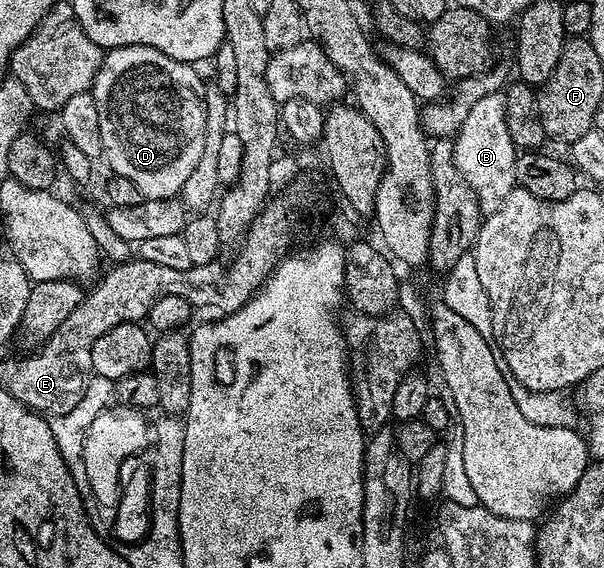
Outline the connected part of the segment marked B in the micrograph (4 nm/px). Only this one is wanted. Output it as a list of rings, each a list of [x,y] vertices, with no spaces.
[[[503,93],[482,96],[470,116],[454,135],[454,160],[462,180],[476,193],[476,199],[485,215],[492,214],[510,196],[516,185],[516,159],[518,151],[512,142]]]

